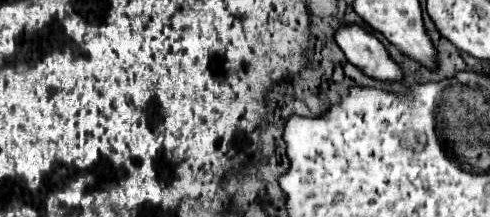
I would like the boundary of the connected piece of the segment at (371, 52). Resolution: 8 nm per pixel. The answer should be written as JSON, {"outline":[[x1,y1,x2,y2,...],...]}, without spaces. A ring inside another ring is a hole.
{"outline":[[360,24,340,26,334,32,336,44,342,48,346,58,362,68,368,76,378,80,402,80,402,72,394,60,390,60,384,46]]}

